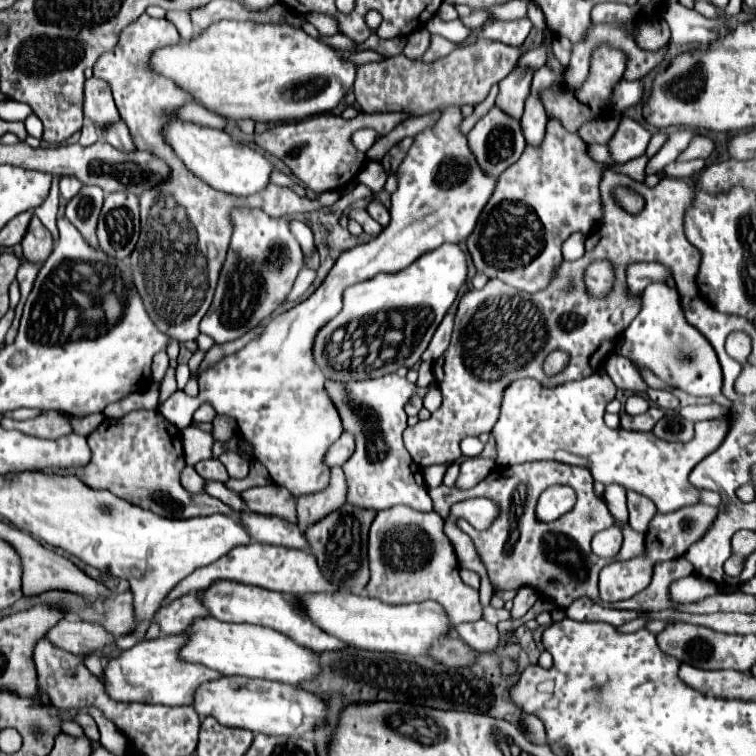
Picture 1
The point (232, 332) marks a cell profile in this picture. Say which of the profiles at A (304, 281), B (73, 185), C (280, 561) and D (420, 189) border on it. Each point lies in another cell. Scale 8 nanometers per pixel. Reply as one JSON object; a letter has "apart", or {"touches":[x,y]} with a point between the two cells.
{"A":{"touches":[294,283]},"B":"apart","C":"apart","D":{"touches":[269,316]}}

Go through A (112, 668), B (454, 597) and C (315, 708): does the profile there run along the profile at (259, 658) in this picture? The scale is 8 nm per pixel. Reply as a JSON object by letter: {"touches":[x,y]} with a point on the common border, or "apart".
{"A":{"touches":[194,662]},"B":"apart","C":{"touches":[261,678]}}

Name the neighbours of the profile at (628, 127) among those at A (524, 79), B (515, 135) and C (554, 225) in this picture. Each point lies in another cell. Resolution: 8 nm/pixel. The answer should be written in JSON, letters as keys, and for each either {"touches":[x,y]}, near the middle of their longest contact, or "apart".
{"A":"apart","B":"apart","C":{"touches":[629,160]}}

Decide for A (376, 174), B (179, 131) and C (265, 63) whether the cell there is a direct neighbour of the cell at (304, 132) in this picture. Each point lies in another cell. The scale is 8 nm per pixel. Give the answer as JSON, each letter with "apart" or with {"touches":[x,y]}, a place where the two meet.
{"A":{"touches":[360,171]},"B":{"touches":[260,150]},"C":{"touches":[301,119]}}

